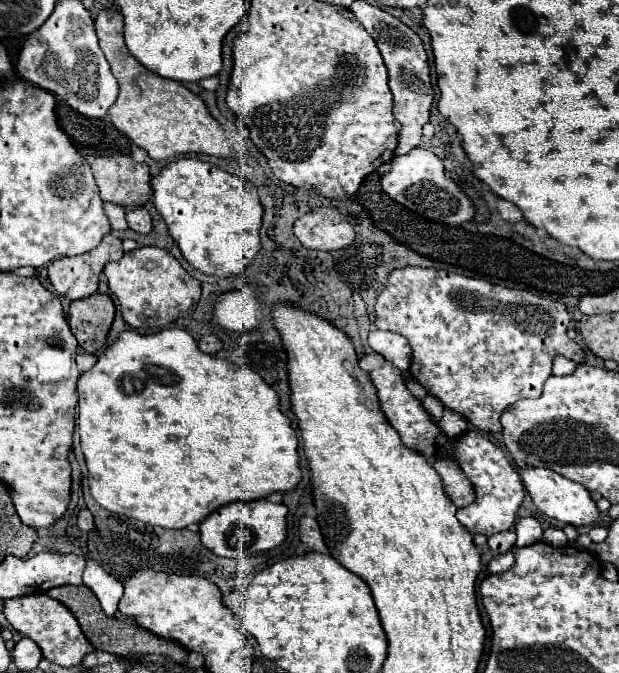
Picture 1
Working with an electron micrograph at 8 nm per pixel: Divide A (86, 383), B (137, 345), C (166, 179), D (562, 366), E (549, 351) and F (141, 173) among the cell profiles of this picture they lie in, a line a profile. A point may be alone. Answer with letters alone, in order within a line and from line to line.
A B
C
D
E
F

